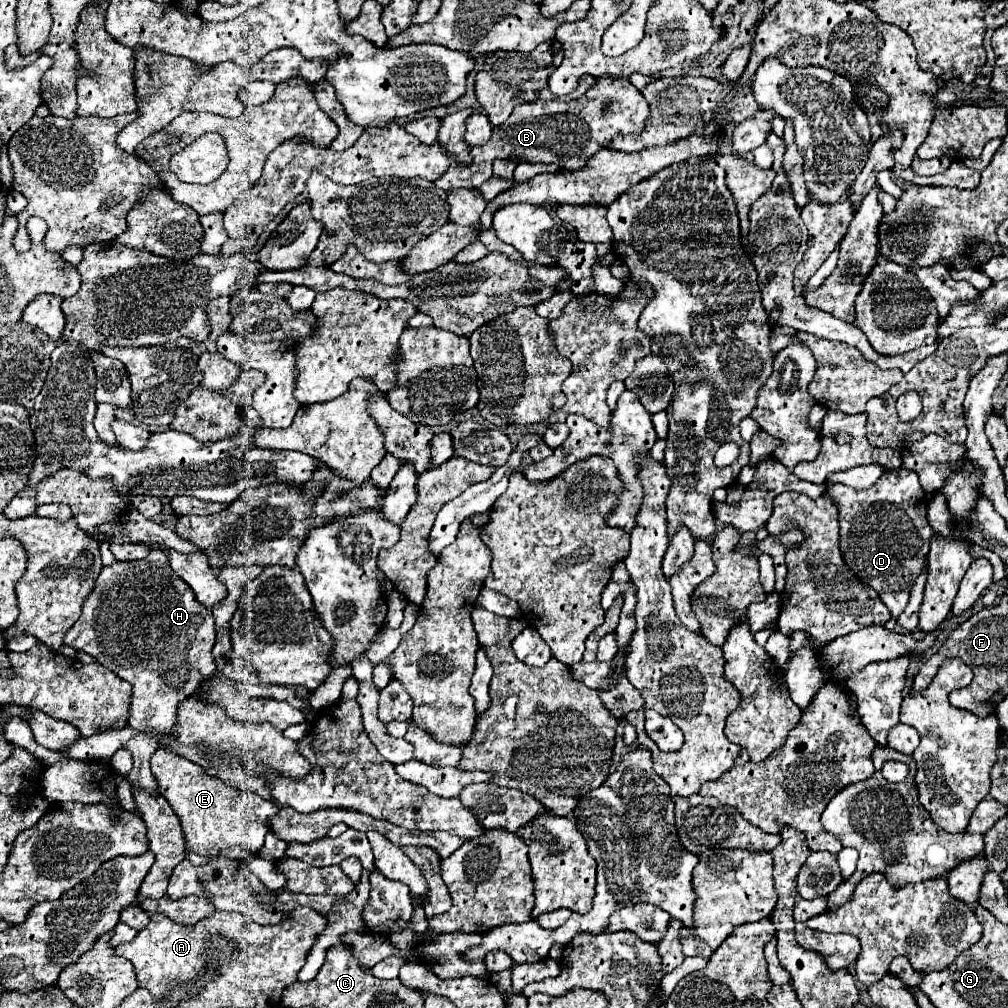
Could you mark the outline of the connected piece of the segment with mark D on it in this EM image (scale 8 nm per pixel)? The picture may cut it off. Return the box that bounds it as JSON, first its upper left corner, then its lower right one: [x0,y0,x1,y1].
[827,469,935,619]

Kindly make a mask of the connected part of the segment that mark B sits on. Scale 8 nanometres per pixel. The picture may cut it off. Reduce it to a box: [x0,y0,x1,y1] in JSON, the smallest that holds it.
[435,77,649,191]

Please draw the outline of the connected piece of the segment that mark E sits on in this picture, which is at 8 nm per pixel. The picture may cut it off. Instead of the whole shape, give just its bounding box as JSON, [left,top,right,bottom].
[151,749,277,853]

